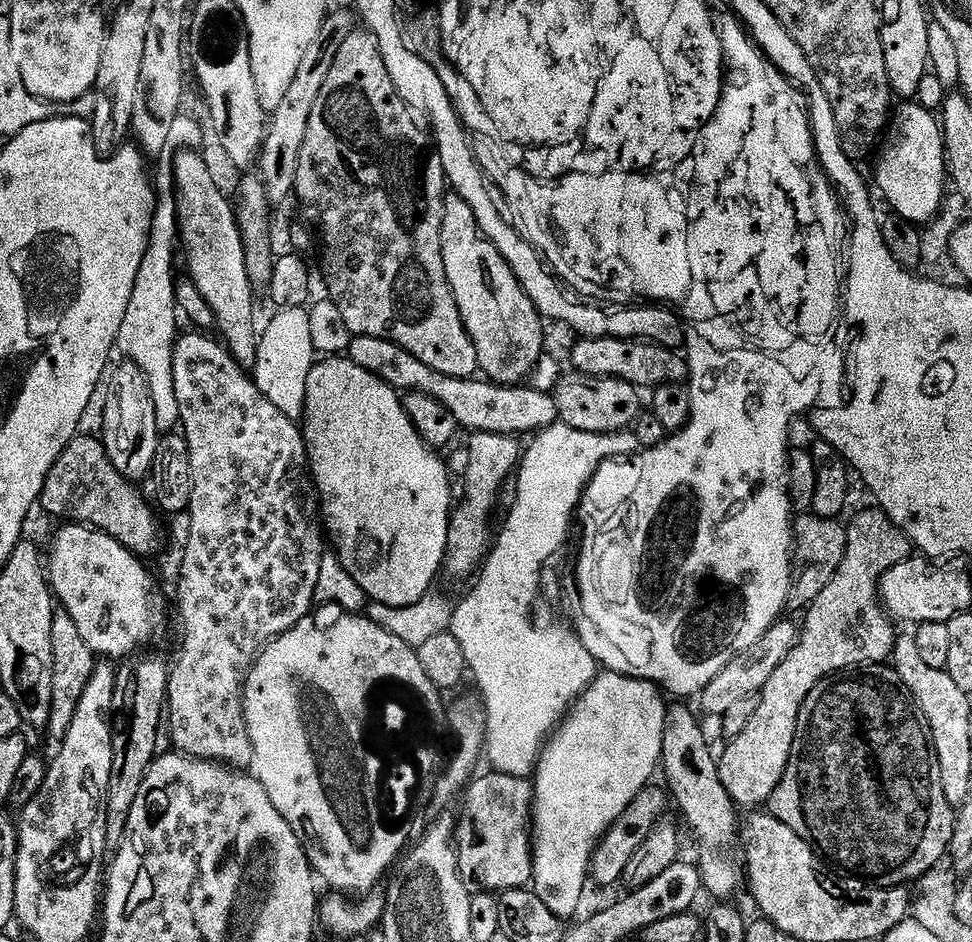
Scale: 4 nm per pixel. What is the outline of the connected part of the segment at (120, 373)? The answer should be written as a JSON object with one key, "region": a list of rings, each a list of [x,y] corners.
{"region":[[[131,363],[132,364],[122,365],[112,376],[112,385],[108,388],[108,401],[104,404],[104,436],[102,435],[102,443],[111,464],[113,464],[128,481],[140,482],[140,479],[142,479],[151,468],[153,471],[154,465],[157,463],[156,451],[160,449],[162,436],[156,426],[154,402],[148,393],[148,381],[145,380],[139,363]]]}

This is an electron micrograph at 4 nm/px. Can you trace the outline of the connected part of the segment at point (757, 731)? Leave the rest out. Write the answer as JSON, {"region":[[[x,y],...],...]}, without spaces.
{"region":[[[871,506],[865,512],[860,512],[853,518],[852,524],[847,525],[848,541],[846,542],[846,554],[842,558],[842,566],[830,578],[826,590],[818,594],[818,598],[812,604],[807,605],[808,617],[798,632],[796,649],[786,663],[778,666],[774,674],[770,674],[770,682],[766,682],[764,689],[758,693],[754,718],[746,722],[746,730],[742,734],[731,737],[727,741],[728,749],[718,760],[722,786],[730,794],[730,798],[737,806],[748,807],[748,810],[757,806],[767,805],[769,798],[774,794],[778,782],[788,765],[788,759],[794,746],[796,727],[798,726],[798,714],[810,694],[823,680],[837,674],[856,670],[859,664],[880,664],[887,661],[896,650],[898,632],[895,632],[893,621],[882,607],[880,594],[880,580],[891,568],[898,566],[903,560],[909,559],[913,551],[912,541],[904,535],[900,529],[890,522],[886,513],[879,507]]]}

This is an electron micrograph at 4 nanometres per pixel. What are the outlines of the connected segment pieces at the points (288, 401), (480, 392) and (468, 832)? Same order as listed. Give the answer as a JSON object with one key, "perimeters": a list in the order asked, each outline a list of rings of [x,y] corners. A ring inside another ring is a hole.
{"perimeters":[[[[305,307],[281,309],[265,328],[263,325],[258,340],[258,371],[254,376],[258,390],[267,400],[274,402],[286,418],[294,421],[299,421],[304,415],[306,382],[318,356],[310,336],[309,316]]],[[[352,336],[349,342],[347,359],[354,361],[362,370],[374,374],[383,384],[389,384],[397,393],[421,392],[430,394],[450,414],[454,414],[461,429],[469,428],[469,433],[489,432],[503,436],[523,437],[523,432],[535,434],[557,423],[556,397],[529,386],[505,386],[493,384],[484,378],[460,380],[458,377],[447,377],[438,370],[424,365],[392,341],[368,336]]],[[[488,770],[485,776],[477,775],[475,779],[469,783],[466,789],[466,795],[463,797],[464,813],[460,816],[460,825],[454,828],[454,847],[456,849],[456,862],[460,865],[460,875],[464,877],[469,885],[475,886],[477,889],[483,890],[488,894],[503,894],[508,889],[523,889],[532,883],[532,842],[530,839],[530,821],[532,819],[532,809],[534,807],[534,784],[531,779],[523,776],[511,776],[510,774],[502,774],[495,770]]]]}

